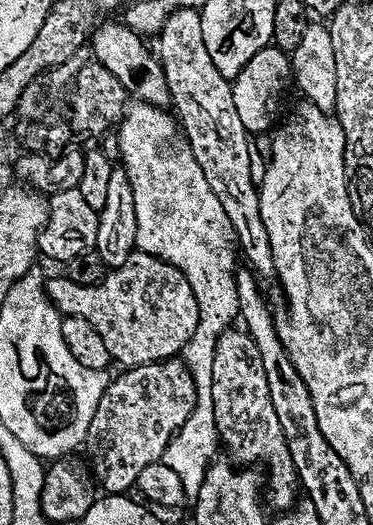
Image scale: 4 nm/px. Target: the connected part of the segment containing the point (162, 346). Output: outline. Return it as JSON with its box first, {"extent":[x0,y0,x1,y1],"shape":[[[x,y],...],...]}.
{"extent":[45,250,199,368],"shape":[[[134,250],[118,268],[106,271],[97,284],[77,285],[58,274],[45,280],[45,291],[58,312],[87,318],[99,330],[110,361],[118,360],[125,368],[176,357],[199,322],[199,306],[183,270],[140,250]]]}

